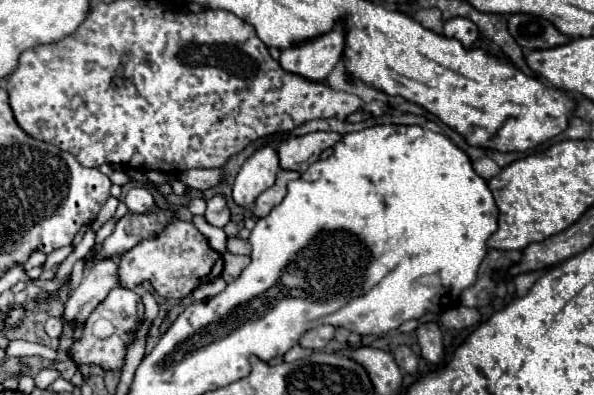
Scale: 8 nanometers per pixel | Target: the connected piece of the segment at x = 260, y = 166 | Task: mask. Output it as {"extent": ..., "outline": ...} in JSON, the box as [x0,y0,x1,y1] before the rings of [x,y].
{"extent":[233,148,279,206],"outline":[[[261,148],[241,166],[233,184],[233,202],[237,206],[251,206],[261,192],[275,184],[279,172],[279,156],[275,148]]]}

